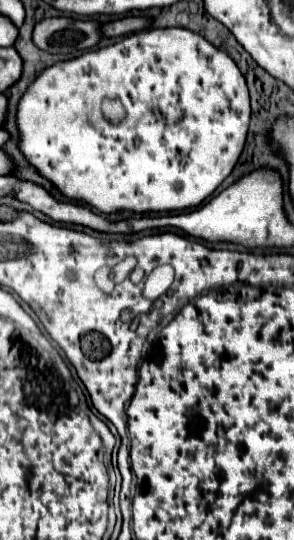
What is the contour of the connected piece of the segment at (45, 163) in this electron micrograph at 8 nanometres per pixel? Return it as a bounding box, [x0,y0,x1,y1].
[16,28,250,214]

